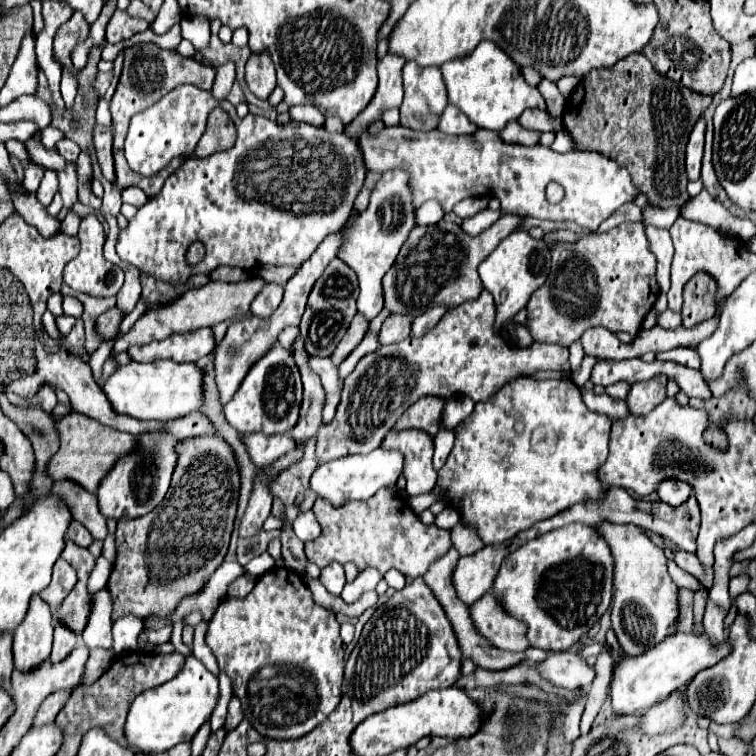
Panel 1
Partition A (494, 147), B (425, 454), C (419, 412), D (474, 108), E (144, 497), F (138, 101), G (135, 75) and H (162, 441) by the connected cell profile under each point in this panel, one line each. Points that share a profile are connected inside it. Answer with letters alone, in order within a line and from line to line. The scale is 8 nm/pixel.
A
B
C
D
E H
F G

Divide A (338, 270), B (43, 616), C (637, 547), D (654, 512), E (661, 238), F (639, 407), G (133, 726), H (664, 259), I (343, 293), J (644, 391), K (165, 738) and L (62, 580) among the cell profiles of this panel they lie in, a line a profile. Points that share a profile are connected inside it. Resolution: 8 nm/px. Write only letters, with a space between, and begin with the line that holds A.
A I
B
C
D
E H
F J
G K
L

